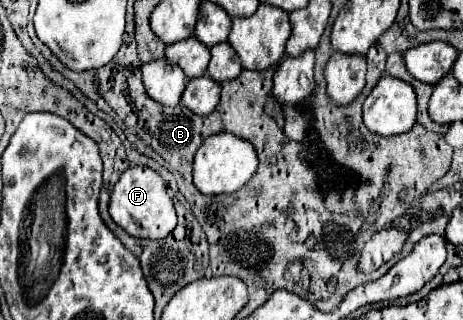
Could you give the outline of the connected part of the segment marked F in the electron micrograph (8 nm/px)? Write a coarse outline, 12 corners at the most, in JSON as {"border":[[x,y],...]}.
{"border":[[129,166],[109,214],[135,238],[161,240],[177,224],[167,184]]}

